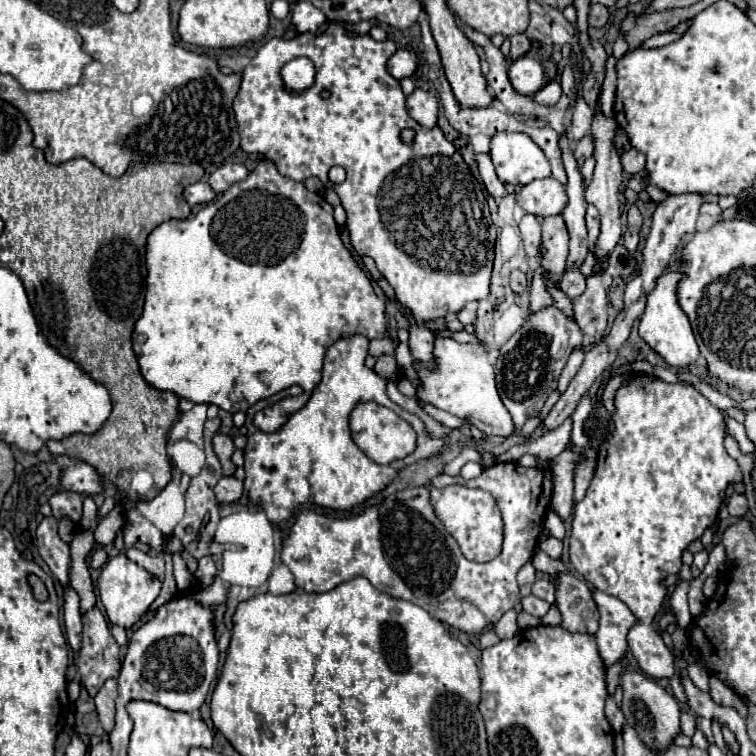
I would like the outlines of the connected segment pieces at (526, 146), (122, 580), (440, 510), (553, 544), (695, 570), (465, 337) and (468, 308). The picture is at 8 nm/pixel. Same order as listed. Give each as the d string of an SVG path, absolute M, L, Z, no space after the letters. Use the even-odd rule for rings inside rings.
M500 132L492 138L490 144L490 158L496 166L496 174L502 182L510 182L510 184L528 184L532 180L538 178L548 178L550 176L550 164L544 156L544 152L540 150L538 144L532 144L532 138L528 134L522 132Z
M118 554L112 560L108 560L98 576L98 582L96 582L98 596L106 608L110 622L118 624L126 630L130 630L134 624L138 624L144 618L150 604L158 598L160 586L162 584L154 576L150 576L144 568L140 568L138 564L128 560L126 554Z
M466 486L430 488L430 502L436 510L436 516L442 520L446 530L456 538L462 554L468 560L488 562L500 554L504 538L504 522L500 510L496 508L496 500L490 492Z
M548 538L548 540L542 540L540 542L540 550L544 550L548 556L552 558L560 558L562 556L562 542L556 540L556 538Z
M706 550L694 554L694 562L692 562L692 566L690 566L690 570L692 570L692 578L698 578L698 576L702 574L702 570L704 570L704 566L706 566L706 560L708 560Z
M436 330L434 335L454 338L454 340L460 343L479 343L479 340L474 334L469 334L464 330L459 332L452 332L450 330Z
M470 302L470 304L466 304L458 314L458 320L466 326L466 324L472 324L474 322L474 318L476 318L476 302Z

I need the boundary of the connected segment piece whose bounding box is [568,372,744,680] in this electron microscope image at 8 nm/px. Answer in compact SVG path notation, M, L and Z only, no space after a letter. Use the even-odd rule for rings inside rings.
M630 374L626 384L620 386L620 392L616 392L614 396L614 406L616 406L616 412L612 414L612 422L614 422L614 432L610 436L610 440L604 442L604 448L606 448L606 454L604 456L598 456L598 462L596 462L596 472L594 472L594 478L588 486L588 492L584 496L582 502L578 502L574 506L574 514L572 514L572 534L570 534L570 562L572 566L576 568L576 572L580 576L584 576L584 580L588 584L592 584L594 588L610 594L610 596L616 596L620 598L630 610L632 614L636 616L636 624L630 628L628 632L628 648L632 650L640 670L656 680L662 680L662 678L670 678L674 674L674 656L672 652L668 650L668 646L664 644L662 636L660 636L660 630L656 628L654 624L654 618L656 614L662 610L662 604L668 596L668 588L664 586L664 578L668 574L678 574L680 572L680 566L682 566L682 552L694 542L694 540L700 540L704 530L710 528L716 518L718 518L718 510L720 510L720 504L722 504L722 492L734 484L734 492L740 492L744 494L744 482L742 482L742 470L738 466L738 462L726 452L724 448L724 436L726 436L726 422L724 422L724 412L714 406L708 398L704 398L692 384L686 384L686 382L674 382L674 384L666 384L662 382L660 378L652 376L652 374Z

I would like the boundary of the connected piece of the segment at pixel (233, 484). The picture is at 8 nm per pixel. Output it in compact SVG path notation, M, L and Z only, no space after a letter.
M224 476L224 478L216 484L214 492L216 492L218 502L222 504L222 502L236 502L236 500L242 496L244 490L242 490L242 482L240 482L238 478L234 478L234 476Z

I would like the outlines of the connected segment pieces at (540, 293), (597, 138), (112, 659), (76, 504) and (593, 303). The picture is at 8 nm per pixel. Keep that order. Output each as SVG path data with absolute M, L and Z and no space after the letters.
M536 268L530 284L530 312L540 312L540 308L548 308L552 304L552 296L548 296L548 284L544 284L544 268Z
M602 114L594 116L594 120L592 120L592 136L594 136L594 146L596 146L594 148L596 168L594 168L592 182L586 188L586 202L594 204L598 208L600 222L602 222L596 260L600 260L604 254L612 252L614 246L622 238L622 226L620 226L620 190L618 190L618 186L622 184L622 164L620 164L620 156L616 154L616 150L612 146L614 130L616 130L616 120L614 118L604 118Z
M92 608L82 616L82 626L82 648L76 666L88 694L96 696L96 692L108 678L118 676L120 648L98 608Z
M58 492L48 502L52 506L52 514L58 520L60 516L68 516L72 522L80 520L82 514L82 496L74 492Z
M600 268L600 272L590 274L588 276L588 288L582 296L572 300L574 306L574 316L576 322L584 334L584 346L596 342L598 338L604 336L606 330L606 286L604 286L604 268Z

